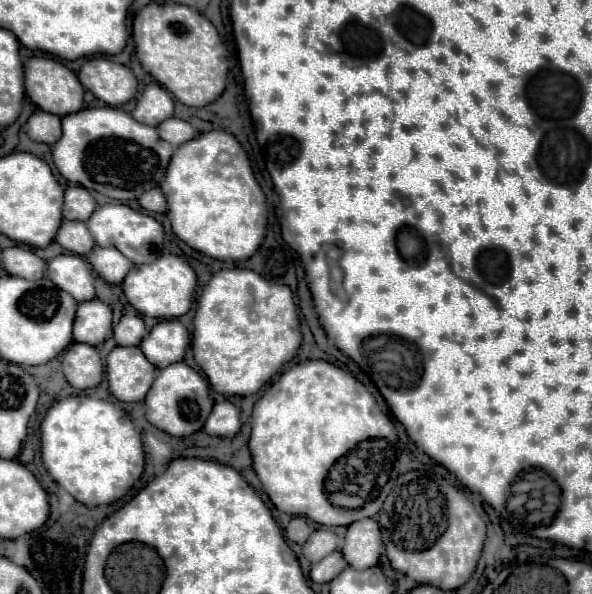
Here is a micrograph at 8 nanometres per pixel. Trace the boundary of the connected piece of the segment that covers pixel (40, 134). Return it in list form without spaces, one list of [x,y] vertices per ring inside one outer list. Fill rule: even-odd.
[[[35,111],[27,121],[27,135],[33,141],[53,145],[61,139],[61,117],[45,111]]]

